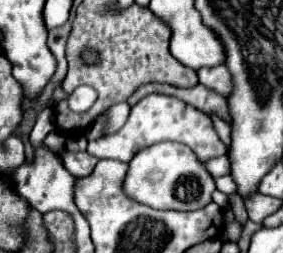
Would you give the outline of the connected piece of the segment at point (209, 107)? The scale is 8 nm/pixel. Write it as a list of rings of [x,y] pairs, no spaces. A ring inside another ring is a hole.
[[[145,84],[127,102],[129,102],[129,106],[135,106],[141,98],[145,98],[149,94],[167,94],[167,96],[179,98],[181,102],[197,108],[199,112],[203,112],[207,116],[219,116],[227,124],[231,122],[227,100],[221,98],[219,94],[213,94],[213,90],[209,90],[201,84],[197,84],[195,88],[175,88],[175,86],[169,86],[169,84]]]

